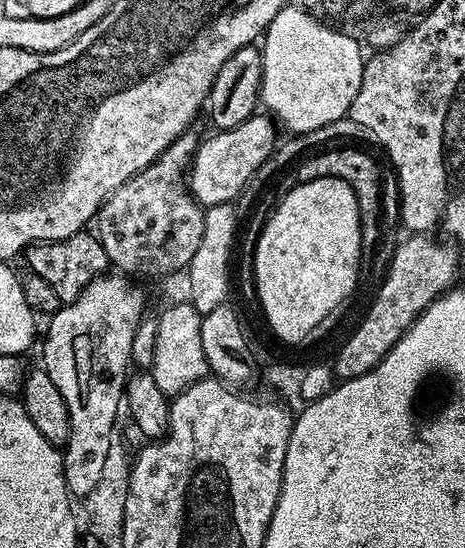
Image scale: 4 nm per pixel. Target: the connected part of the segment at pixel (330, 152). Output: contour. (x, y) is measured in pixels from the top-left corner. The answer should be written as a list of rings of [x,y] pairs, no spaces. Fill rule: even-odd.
[[[324,147],[314,154],[308,155],[308,160],[299,168],[300,181],[316,180],[317,178],[337,178],[353,190],[357,198],[357,210],[361,222],[361,254],[360,265],[364,269],[371,268],[379,256],[379,239],[383,236],[383,224],[379,219],[383,216],[383,184],[379,181],[379,164],[367,152],[359,148],[331,148]]]

